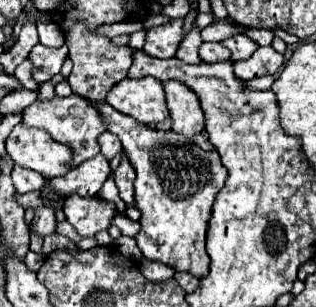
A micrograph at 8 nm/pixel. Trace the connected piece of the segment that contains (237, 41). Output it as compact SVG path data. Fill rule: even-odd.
M237 35L237 37L225 39L223 45L231 51L231 61L249 59L249 55L253 55L253 51L257 49L257 45L247 35Z

